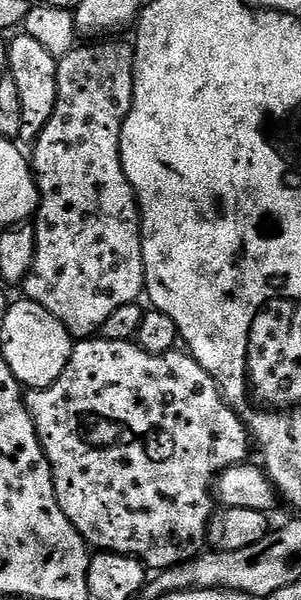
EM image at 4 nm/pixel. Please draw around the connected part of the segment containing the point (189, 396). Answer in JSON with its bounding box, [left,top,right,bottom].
[25,338,252,570]

